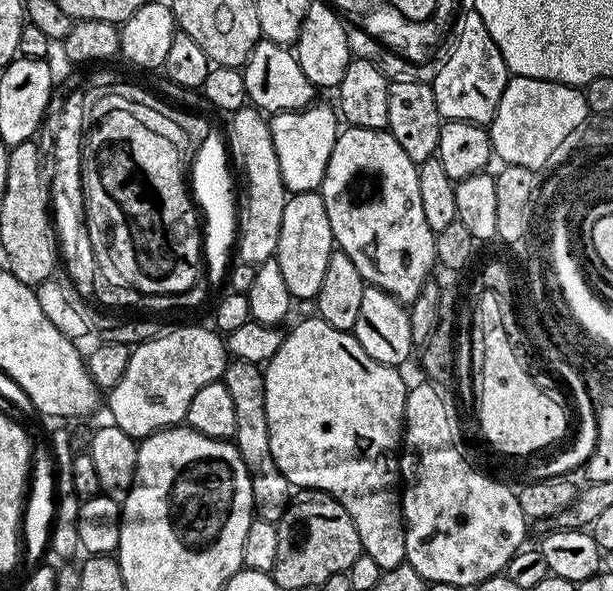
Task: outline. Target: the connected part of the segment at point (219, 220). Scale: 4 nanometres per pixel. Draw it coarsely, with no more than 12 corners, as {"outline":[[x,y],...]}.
{"outline":[[227,140],[193,151],[189,190],[201,212],[208,284],[224,282],[237,235]]}

